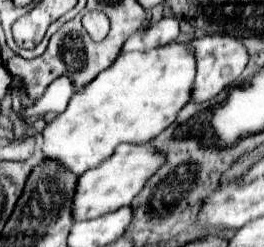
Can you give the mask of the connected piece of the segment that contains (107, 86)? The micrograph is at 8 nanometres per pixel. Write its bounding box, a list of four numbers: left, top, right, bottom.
[39,42,195,176]

